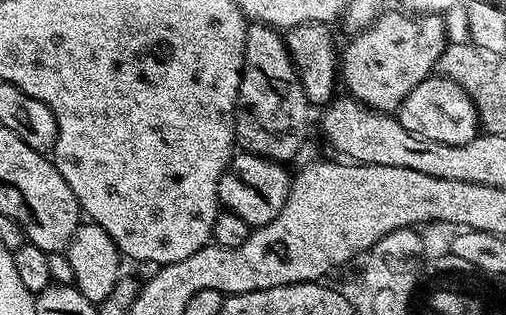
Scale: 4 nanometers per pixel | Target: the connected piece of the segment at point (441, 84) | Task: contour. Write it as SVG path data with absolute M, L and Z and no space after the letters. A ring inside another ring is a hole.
M430 77L424 79L419 85L415 85L415 89L407 93L407 97L397 108L395 118L403 125L403 129L427 137L431 141L443 141L447 145L463 145L474 139L479 133L479 116L471 97L458 83L444 77Z

